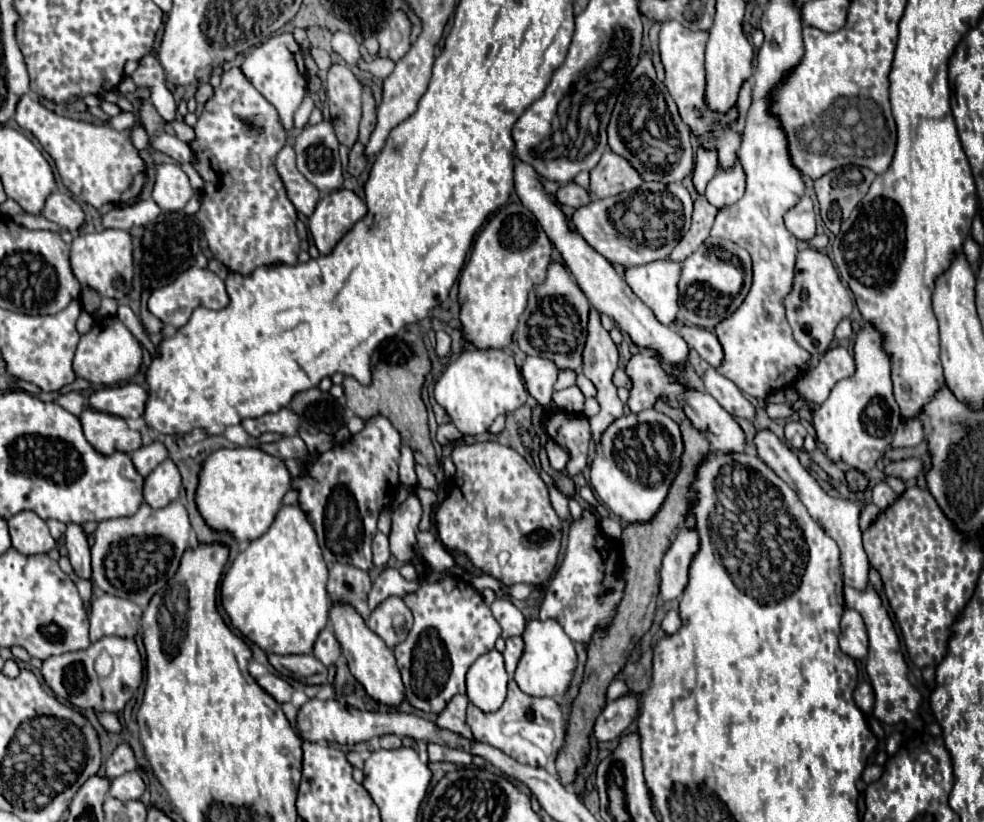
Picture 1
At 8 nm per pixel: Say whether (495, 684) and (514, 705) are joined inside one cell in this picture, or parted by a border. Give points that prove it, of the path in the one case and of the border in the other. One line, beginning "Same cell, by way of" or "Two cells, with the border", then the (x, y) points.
Two cells, with the border (469, 702), (472, 702), (486, 713), (498, 711), (506, 700), (508, 683), (512, 677)

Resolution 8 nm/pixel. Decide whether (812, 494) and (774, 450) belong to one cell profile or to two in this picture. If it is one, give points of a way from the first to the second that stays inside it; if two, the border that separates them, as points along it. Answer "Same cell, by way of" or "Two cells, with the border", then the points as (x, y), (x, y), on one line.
Same cell, by way of (793, 470)

